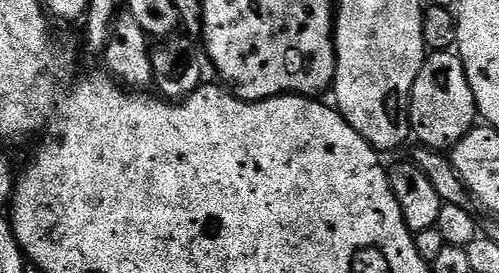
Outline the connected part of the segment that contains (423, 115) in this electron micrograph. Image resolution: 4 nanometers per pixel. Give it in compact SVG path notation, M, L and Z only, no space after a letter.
M431 52L427 61L421 66L421 74L417 74L417 82L413 82L413 90L411 91L411 131L414 139L419 139L418 143L425 148L433 148L436 150L450 150L455 147L457 142L461 142L461 138L465 138L465 134L469 134L471 129L476 127L477 117L479 116L479 107L475 105L473 98L473 90L469 86L469 78L465 74L465 66L463 60L454 52Z

